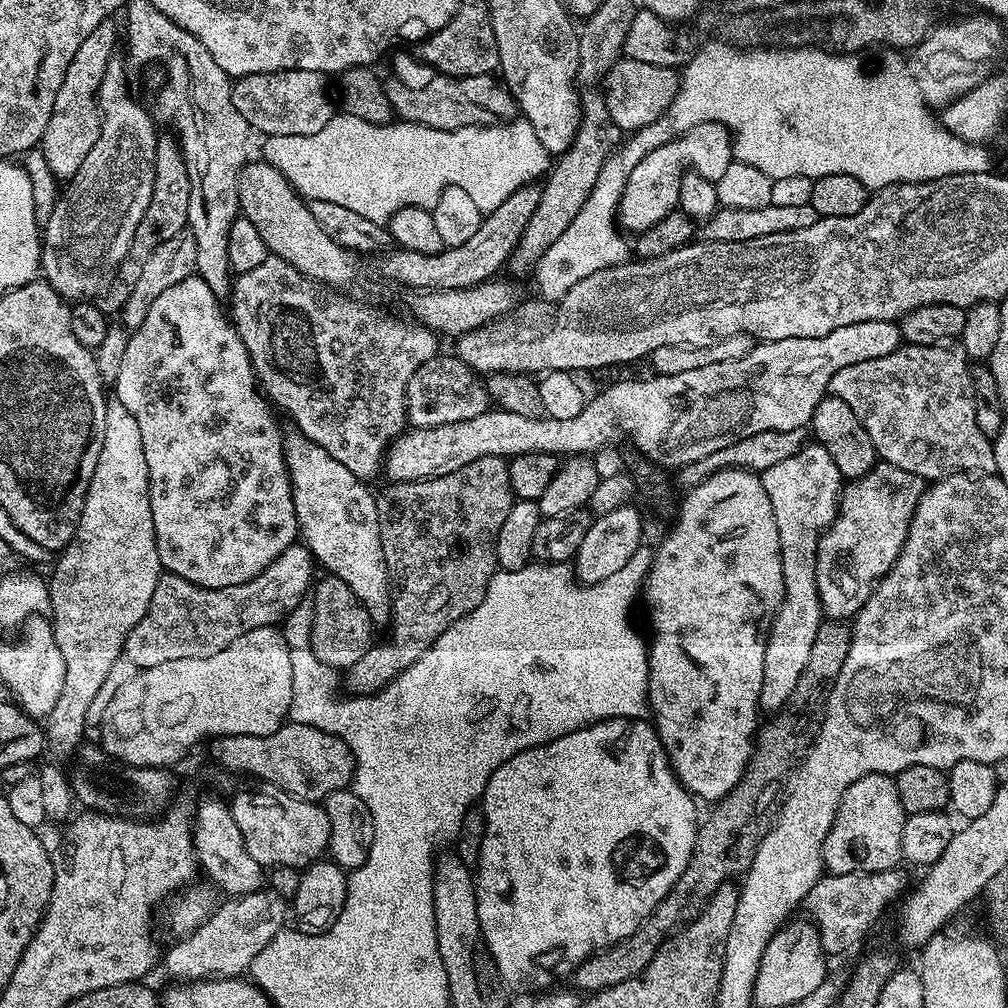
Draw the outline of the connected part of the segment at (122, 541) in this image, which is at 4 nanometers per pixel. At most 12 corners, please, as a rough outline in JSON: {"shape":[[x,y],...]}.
{"shape":[[134,414],[102,453],[52,580],[66,662],[42,724],[56,756],[162,575]]}

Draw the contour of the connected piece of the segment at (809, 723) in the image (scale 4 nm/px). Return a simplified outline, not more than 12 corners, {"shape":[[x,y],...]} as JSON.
{"shape":[[825,619],[794,694],[686,870],[637,932],[572,971],[577,993],[640,977],[747,872],[820,733],[852,629]]}

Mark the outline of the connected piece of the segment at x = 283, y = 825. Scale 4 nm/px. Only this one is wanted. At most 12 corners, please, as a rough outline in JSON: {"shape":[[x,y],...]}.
{"shape":[[281,788],[230,800],[250,858],[299,870],[327,853],[323,807]]}

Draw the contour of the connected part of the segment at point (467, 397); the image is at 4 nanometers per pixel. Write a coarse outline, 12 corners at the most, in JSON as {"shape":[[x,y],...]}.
{"shape":[[455,355],[418,366],[404,391],[414,428],[489,411],[481,377]]}

